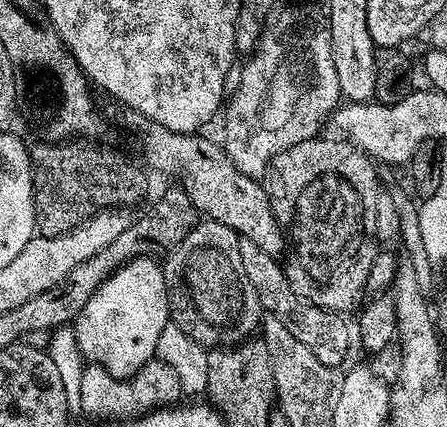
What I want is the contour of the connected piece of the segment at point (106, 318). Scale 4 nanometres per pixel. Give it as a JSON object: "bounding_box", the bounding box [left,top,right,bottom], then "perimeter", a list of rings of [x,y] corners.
{"bounding_box":[72,256,171,377],"perimeter":[[[141,256],[127,261],[119,266],[94,294],[87,300],[86,306],[79,311],[76,320],[72,322],[75,339],[79,345],[81,356],[91,365],[103,367],[113,376],[130,377],[139,371],[148,361],[154,360],[159,334],[163,327],[171,323],[169,316],[169,300],[165,286],[165,271],[160,264],[153,262],[152,256]]]}

